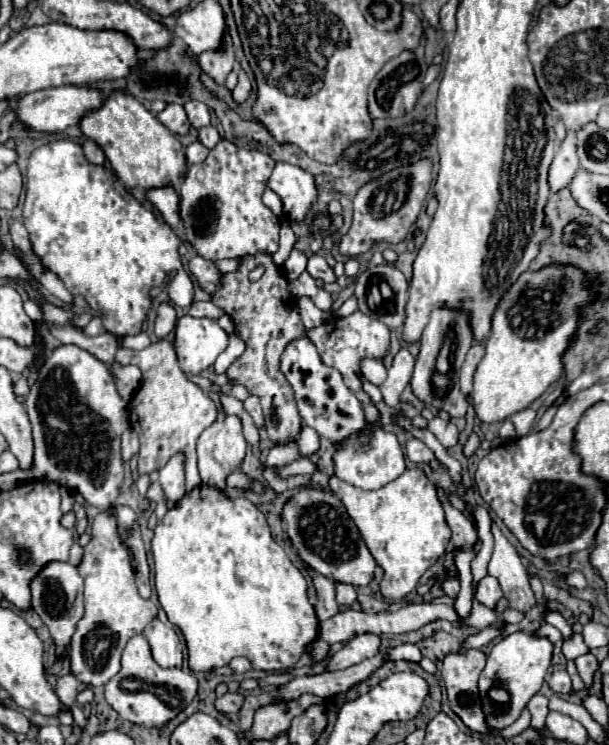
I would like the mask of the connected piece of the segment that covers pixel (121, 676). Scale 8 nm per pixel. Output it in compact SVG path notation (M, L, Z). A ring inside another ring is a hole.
M143 635L131 637L121 657L121 671L105 685L107 703L127 721L139 727L163 727L177 713L181 713L197 693L197 679L191 673L183 673L181 669L163 669L159 667L149 651L149 643Z

